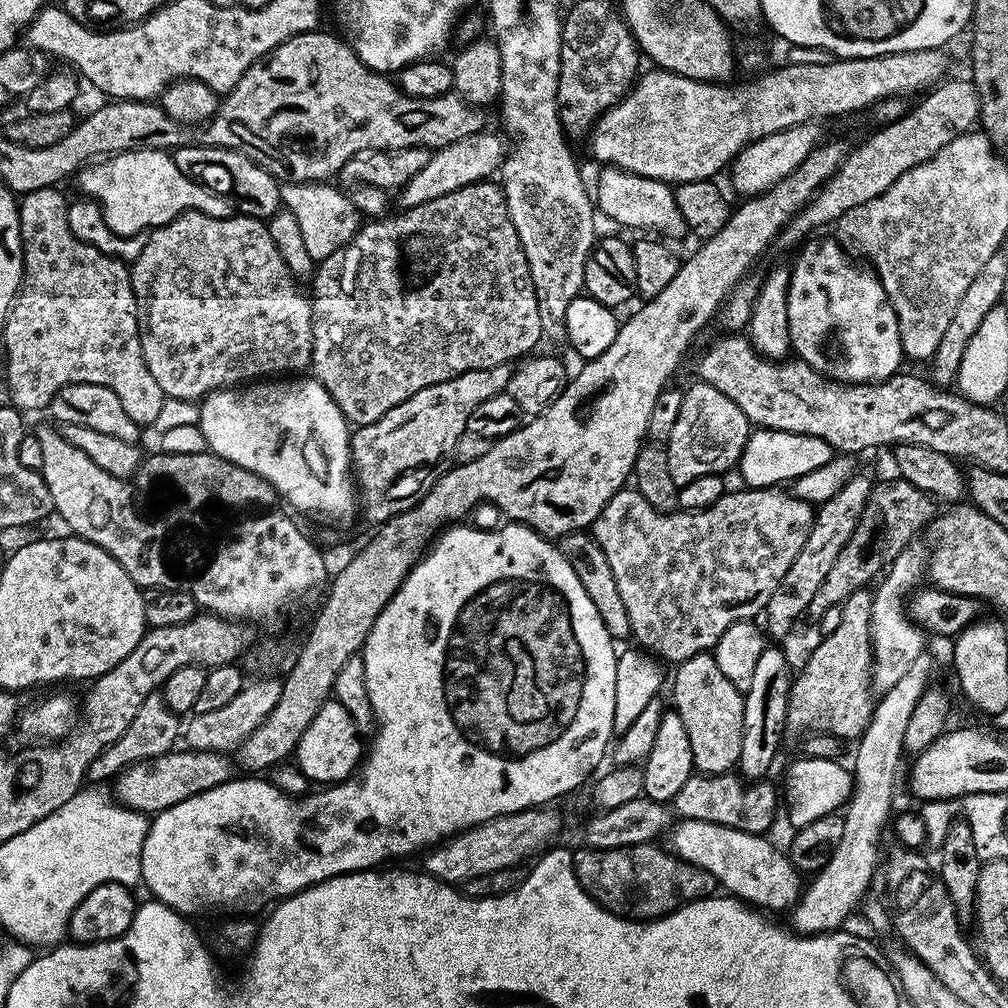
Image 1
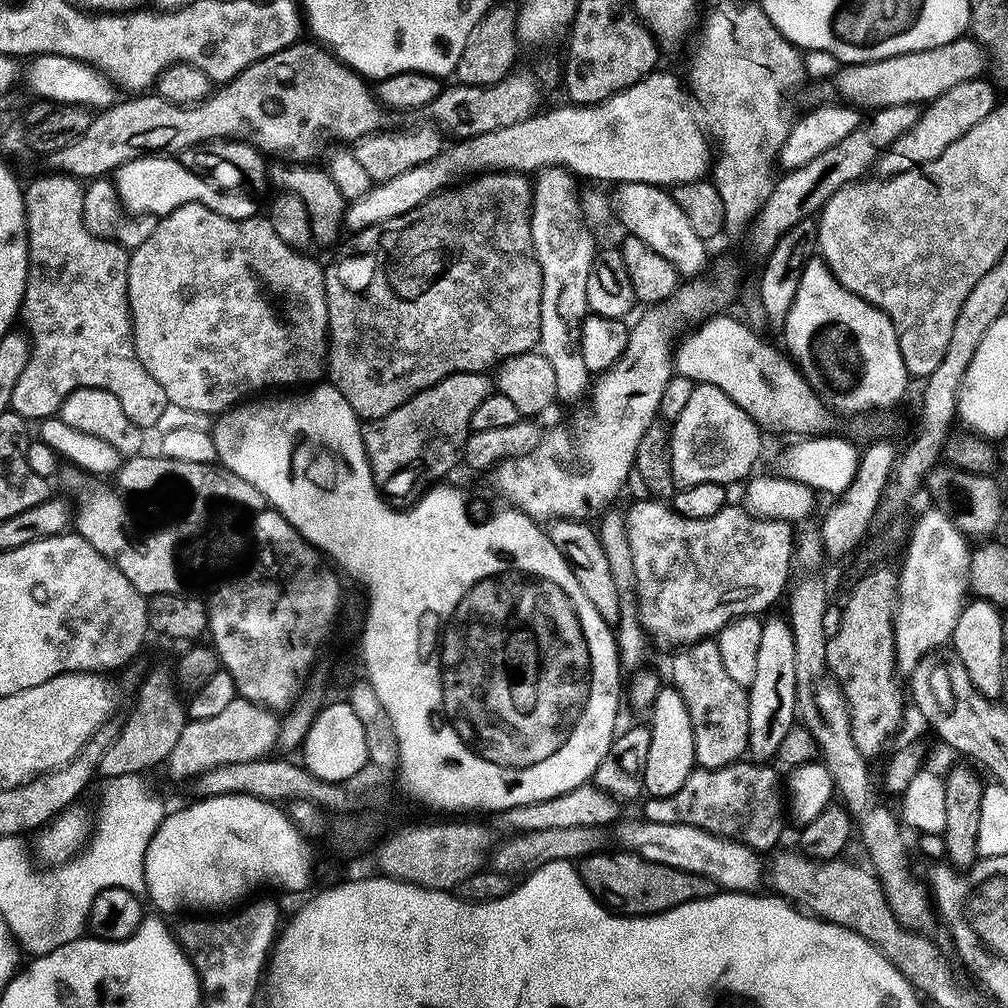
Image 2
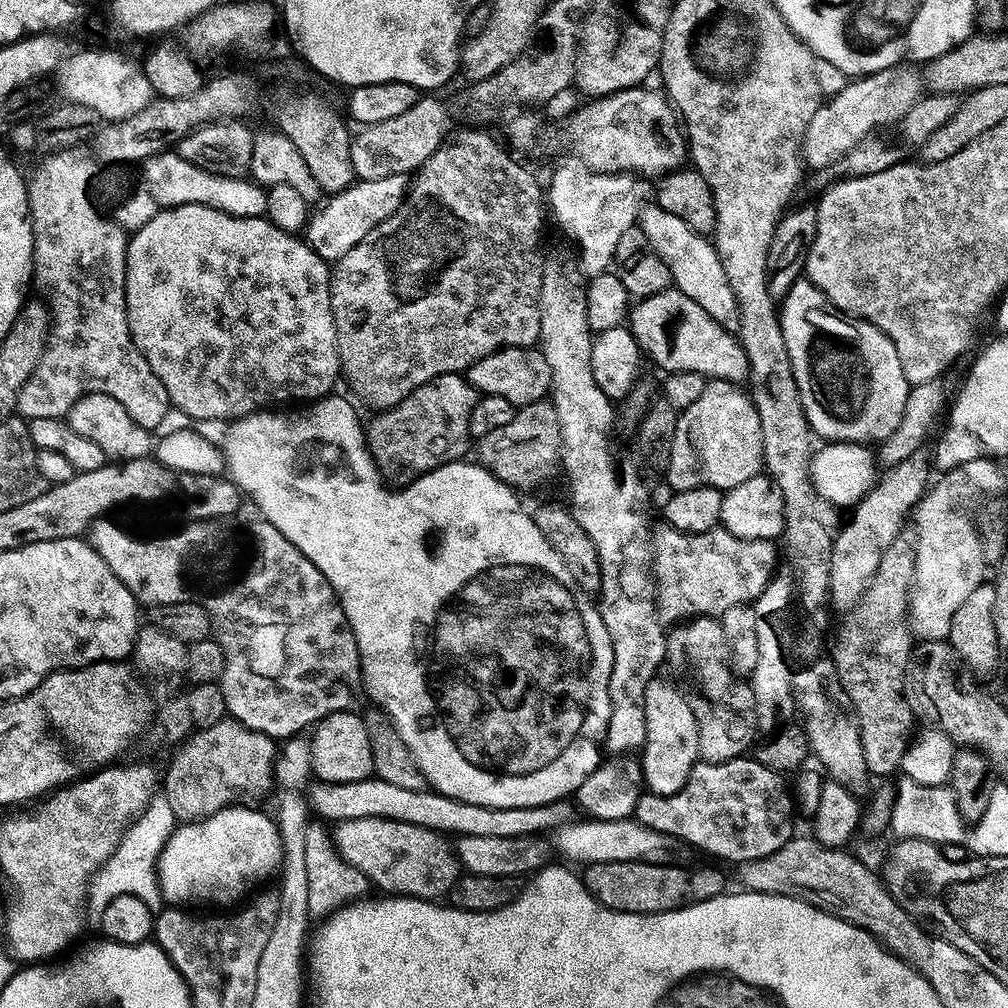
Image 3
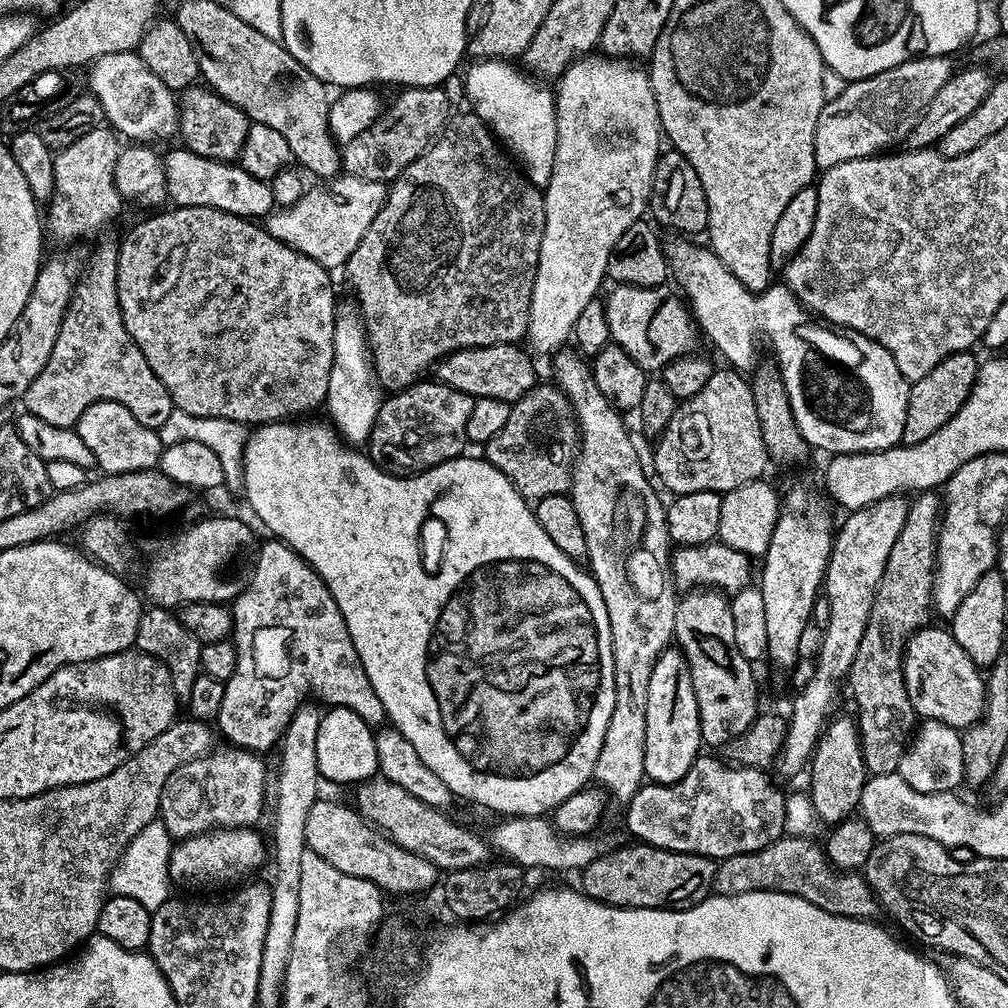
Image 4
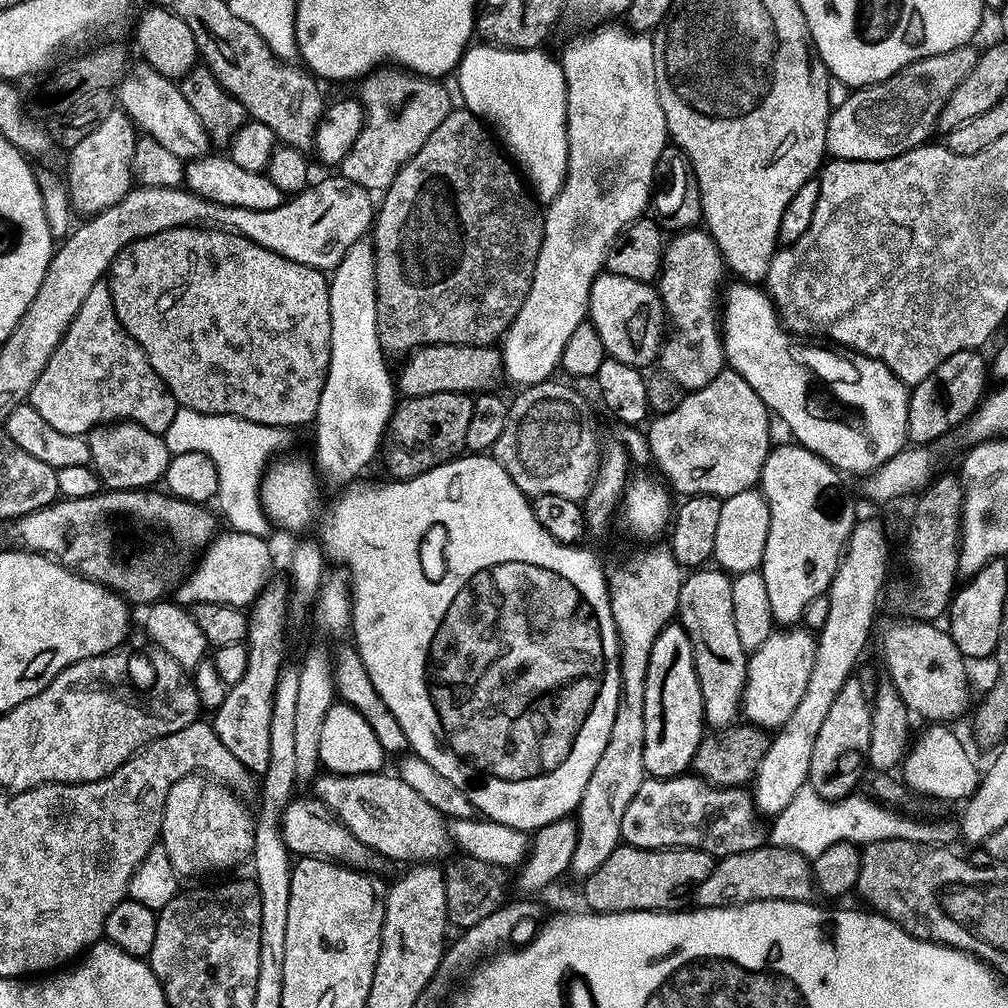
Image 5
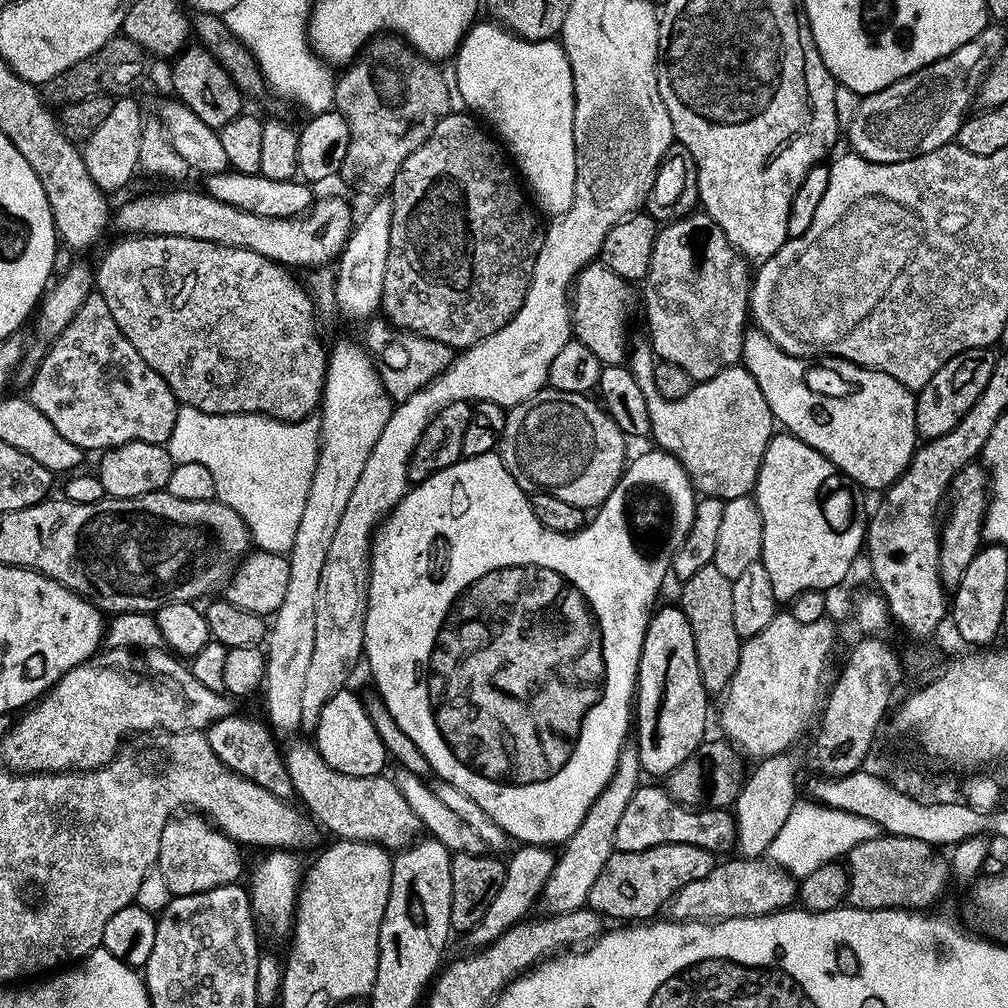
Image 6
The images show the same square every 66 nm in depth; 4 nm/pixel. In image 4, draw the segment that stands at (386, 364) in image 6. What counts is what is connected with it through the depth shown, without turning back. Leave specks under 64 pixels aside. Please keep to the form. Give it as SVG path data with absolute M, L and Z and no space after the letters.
M516 344L463 348L450 353L443 360L435 361L435 379L454 390L462 390L467 396L473 398L498 398L515 402L522 399L538 383L536 368L531 360L533 357L527 351L519 352L518 349Z

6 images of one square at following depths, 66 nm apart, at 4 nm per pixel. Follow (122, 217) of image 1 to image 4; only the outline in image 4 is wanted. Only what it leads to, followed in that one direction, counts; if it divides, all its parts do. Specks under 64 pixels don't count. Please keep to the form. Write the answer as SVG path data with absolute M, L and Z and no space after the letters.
M177 146L173 152L165 151L162 159L173 205L181 208L202 206L249 218L267 217L277 207L271 183L254 178L254 174L241 168L239 163L202 158L183 146Z

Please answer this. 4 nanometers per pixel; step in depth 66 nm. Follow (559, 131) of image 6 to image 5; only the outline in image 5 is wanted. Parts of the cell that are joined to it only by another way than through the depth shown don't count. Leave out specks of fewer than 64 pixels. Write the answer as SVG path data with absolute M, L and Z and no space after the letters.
M480 42L477 48L465 51L458 73L464 107L500 131L503 147L526 177L531 191L541 201L551 202L562 190L568 173L566 82L559 59L547 56L540 48L501 48Z

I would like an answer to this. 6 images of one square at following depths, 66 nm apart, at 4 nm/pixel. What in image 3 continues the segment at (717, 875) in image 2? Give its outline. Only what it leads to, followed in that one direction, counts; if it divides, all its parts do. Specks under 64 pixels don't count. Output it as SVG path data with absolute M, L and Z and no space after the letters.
M631 817L616 820L593 820L591 818L580 818L575 822L563 824L559 828L555 829L554 836L556 836L556 844L554 840L555 855L557 856L558 854L560 856L565 856L565 858L560 857L565 861L573 860L573 862L568 861L573 865L580 864L579 866L587 866L589 864L601 864L602 862L638 860L648 861L651 864L660 864L665 863L671 857L669 856L670 845L672 845L670 837L642 825Z

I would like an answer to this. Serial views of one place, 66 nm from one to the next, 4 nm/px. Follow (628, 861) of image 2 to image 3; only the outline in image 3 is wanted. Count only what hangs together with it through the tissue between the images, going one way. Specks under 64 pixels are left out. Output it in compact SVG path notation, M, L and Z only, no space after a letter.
M616 861L589 864L583 869L582 879L586 890L602 906L613 908L615 912L673 912L715 896L725 895L724 876L716 868L683 868L680 864L665 862L651 864L648 861Z

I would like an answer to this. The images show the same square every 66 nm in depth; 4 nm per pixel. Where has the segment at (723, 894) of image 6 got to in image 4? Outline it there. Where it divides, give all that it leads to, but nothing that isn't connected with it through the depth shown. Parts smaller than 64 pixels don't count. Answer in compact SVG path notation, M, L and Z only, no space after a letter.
M783 835L764 849L736 854L716 865L713 889L721 896L737 896L747 892L785 892L794 894L830 914L849 916L855 920L872 920L878 912L876 896L859 871L837 871L829 864L825 849L802 836Z

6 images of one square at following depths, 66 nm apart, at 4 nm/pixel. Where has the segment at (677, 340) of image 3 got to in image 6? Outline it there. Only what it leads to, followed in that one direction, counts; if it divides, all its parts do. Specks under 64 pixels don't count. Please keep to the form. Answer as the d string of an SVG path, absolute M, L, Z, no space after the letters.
M599 262L587 264L576 277L574 295L570 300L574 336L599 358L601 365L625 363L624 351L628 348L628 307L632 304L632 288L633 285L629 281L623 280Z

